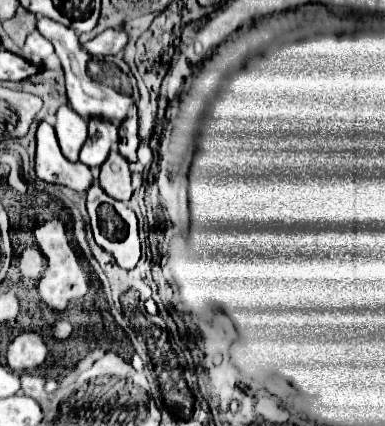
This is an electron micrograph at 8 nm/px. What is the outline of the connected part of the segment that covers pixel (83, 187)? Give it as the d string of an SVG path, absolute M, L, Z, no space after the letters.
M52 146L52 160L36 158L36 176L46 184L60 184L66 188L72 188L80 194L86 194L86 190L94 184L94 176L88 166L82 162L68 162L60 148Z

